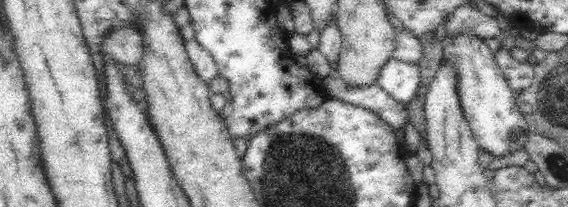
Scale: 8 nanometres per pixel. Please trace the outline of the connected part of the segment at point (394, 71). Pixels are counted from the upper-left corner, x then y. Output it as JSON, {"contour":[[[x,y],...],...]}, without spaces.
{"contour":[[[392,56],[381,67],[376,84],[394,100],[408,104],[420,88],[421,68],[417,63],[397,60]]]}

